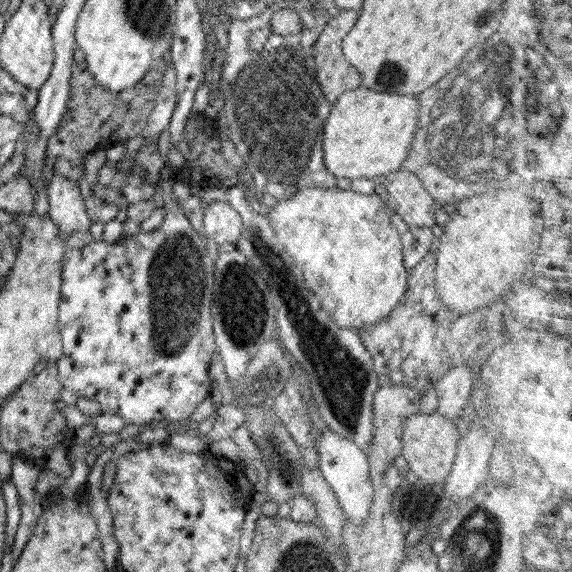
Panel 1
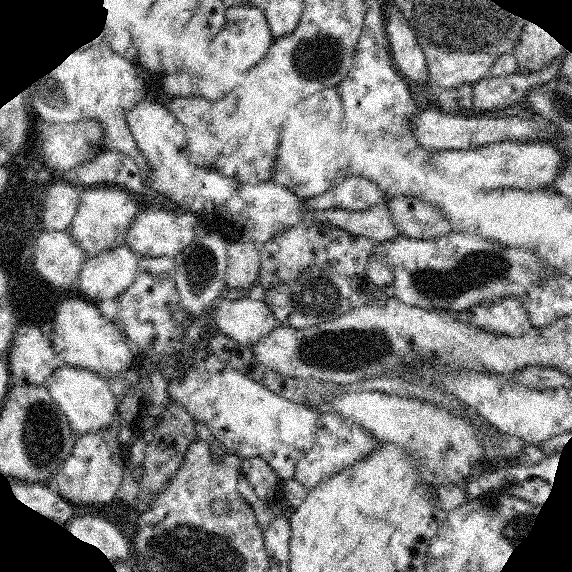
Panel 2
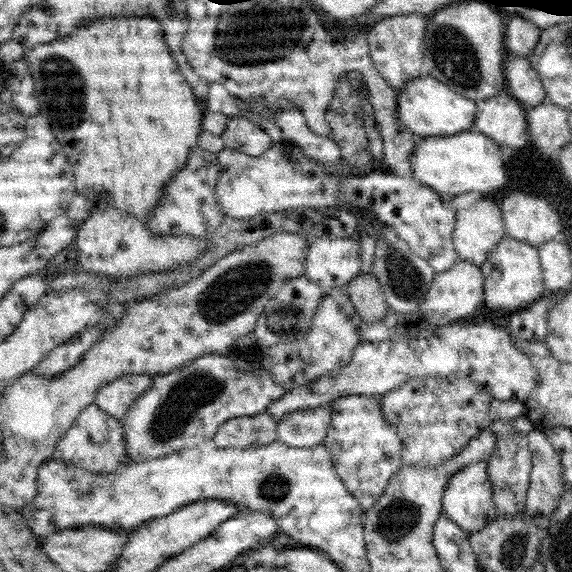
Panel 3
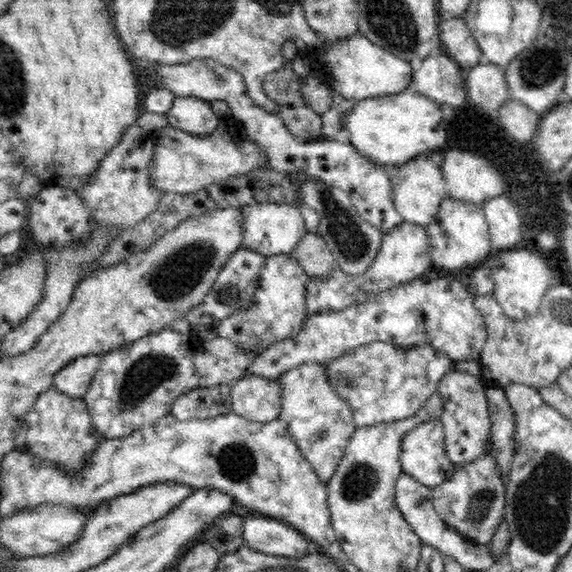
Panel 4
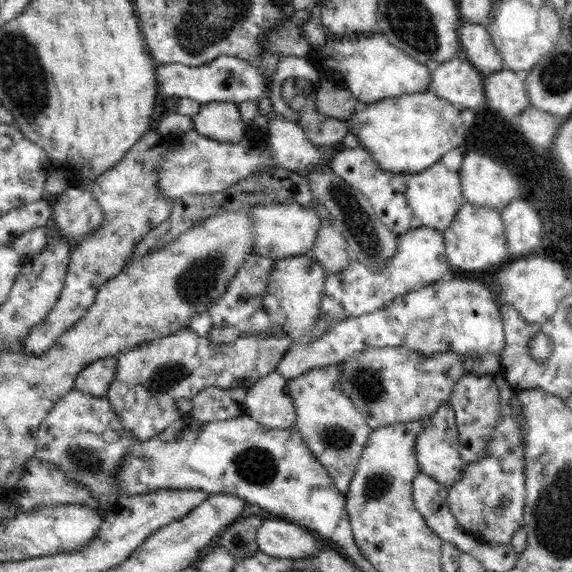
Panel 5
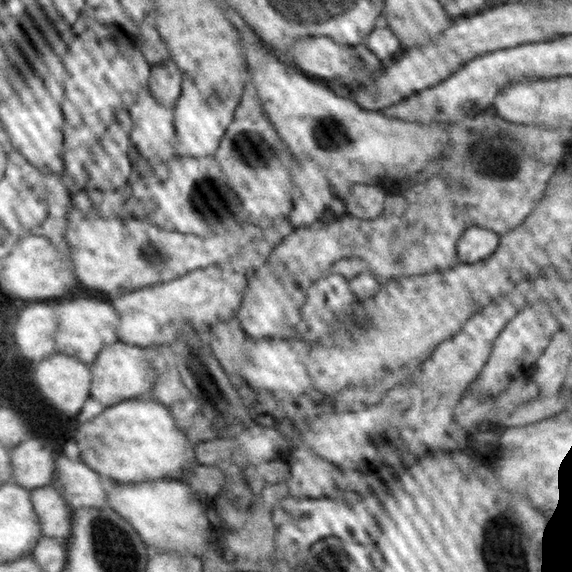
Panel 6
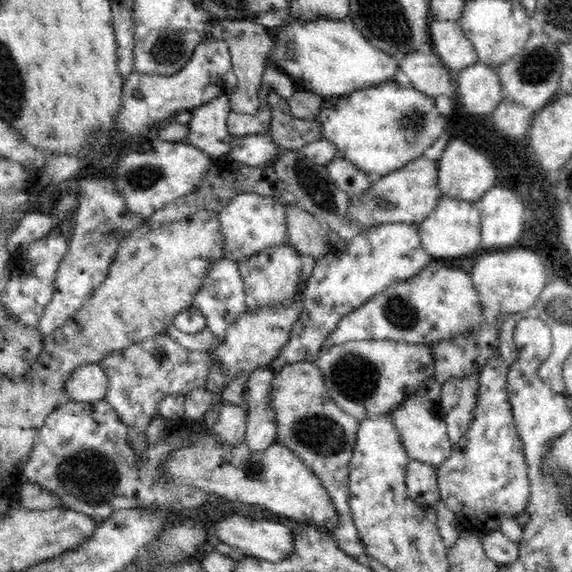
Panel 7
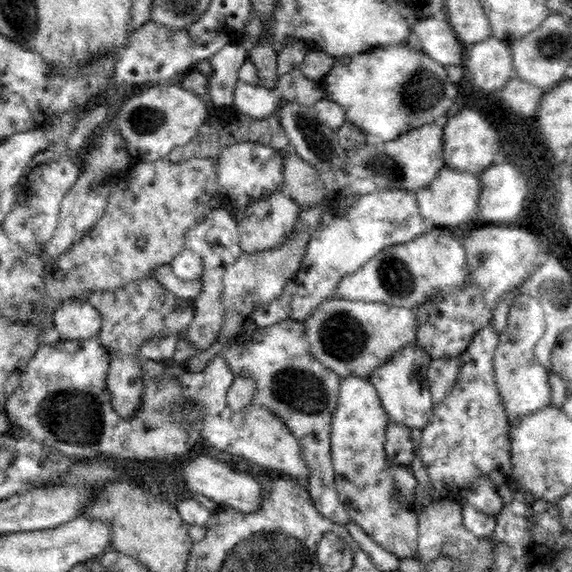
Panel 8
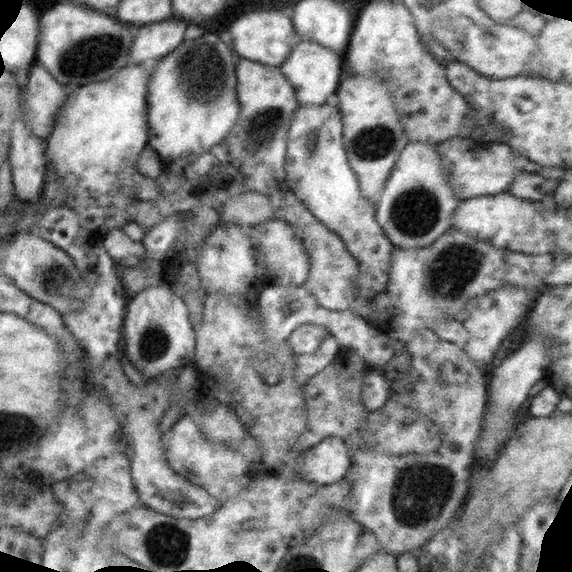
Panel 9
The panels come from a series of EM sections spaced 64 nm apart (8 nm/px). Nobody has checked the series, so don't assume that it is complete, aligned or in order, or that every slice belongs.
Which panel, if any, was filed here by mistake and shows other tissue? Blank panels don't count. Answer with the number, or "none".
1

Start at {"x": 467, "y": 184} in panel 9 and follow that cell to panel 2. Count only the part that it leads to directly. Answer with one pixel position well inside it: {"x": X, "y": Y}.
{"x": 241, "y": 41}

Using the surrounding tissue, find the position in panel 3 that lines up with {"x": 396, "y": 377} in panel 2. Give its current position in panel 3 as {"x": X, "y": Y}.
{"x": 182, "y": 289}

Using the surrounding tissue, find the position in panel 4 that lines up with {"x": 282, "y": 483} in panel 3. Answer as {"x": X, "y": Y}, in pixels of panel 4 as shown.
{"x": 243, "y": 455}

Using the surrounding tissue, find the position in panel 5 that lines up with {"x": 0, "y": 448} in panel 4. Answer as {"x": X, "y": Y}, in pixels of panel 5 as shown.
{"x": 19, "y": 449}

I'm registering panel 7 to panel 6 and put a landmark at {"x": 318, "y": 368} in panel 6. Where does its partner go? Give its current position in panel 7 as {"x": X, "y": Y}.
{"x": 219, "y": 233}

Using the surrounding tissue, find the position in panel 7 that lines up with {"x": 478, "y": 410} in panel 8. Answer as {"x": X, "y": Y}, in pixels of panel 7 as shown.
{"x": 495, "y": 437}

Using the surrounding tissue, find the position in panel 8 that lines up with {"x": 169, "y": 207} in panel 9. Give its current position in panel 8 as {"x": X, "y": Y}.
{"x": 279, "y": 98}

